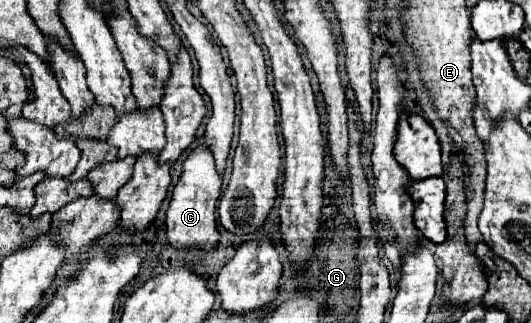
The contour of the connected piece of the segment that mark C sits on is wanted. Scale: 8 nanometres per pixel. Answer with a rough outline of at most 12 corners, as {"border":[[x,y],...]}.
{"border":[[205,141],[183,161],[167,207],[175,247],[211,249],[221,175]]}

